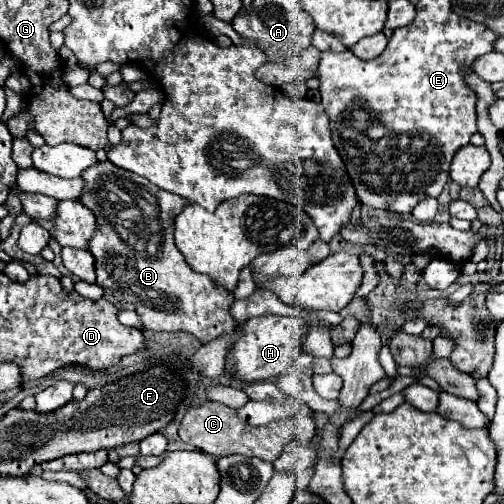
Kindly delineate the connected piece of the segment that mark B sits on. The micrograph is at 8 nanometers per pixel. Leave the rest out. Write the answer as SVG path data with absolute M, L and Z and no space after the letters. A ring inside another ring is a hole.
M98 162L82 172L84 180L84 192L78 198L92 214L96 216L96 232L88 240L88 250L94 256L96 264L96 284L102 288L110 288L116 292L122 292L122 298L134 304L138 316L142 318L144 330L168 330L168 332L190 332L196 336L202 344L208 344L220 336L232 334L236 330L236 322L230 314L230 306L234 302L234 294L226 290L224 286L218 286L212 278L196 274L186 262L180 250L174 244L174 218L184 210L188 204L184 198L170 194L166 190L160 190L152 186L148 180L144 180L138 174L132 174L128 170L122 170L114 166L112 162ZM104 178L130 178L132 182L146 188L150 194L156 196L158 208L160 208L160 244L156 248L148 246L130 246L120 238L120 234L114 230L114 226L102 216L102 204L96 200L96 190L104 186Z

